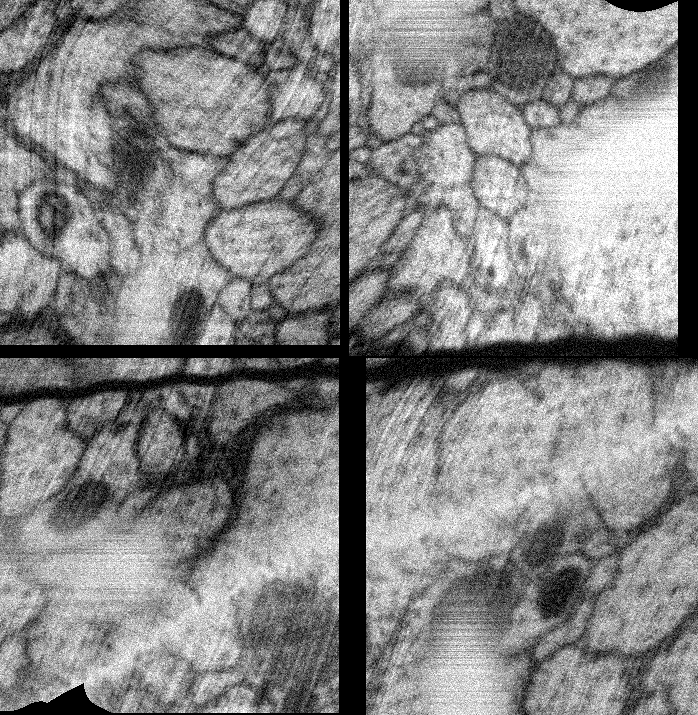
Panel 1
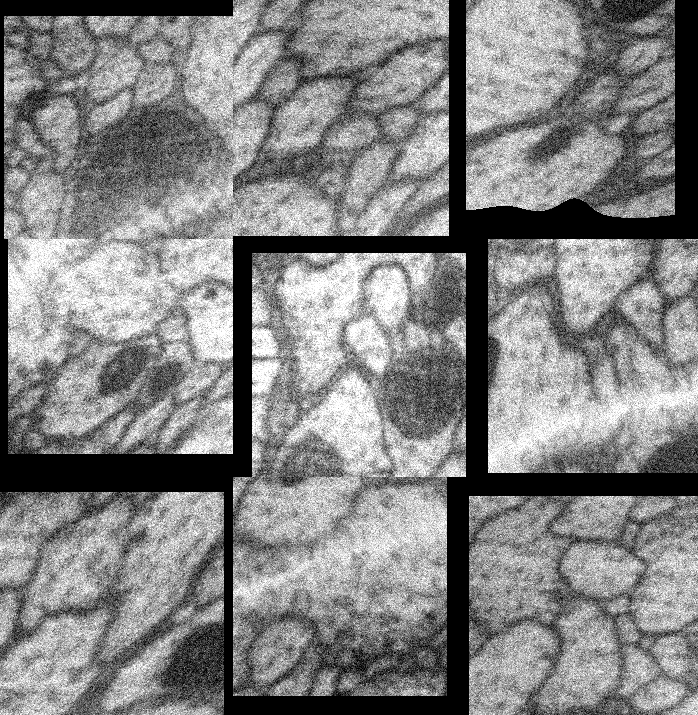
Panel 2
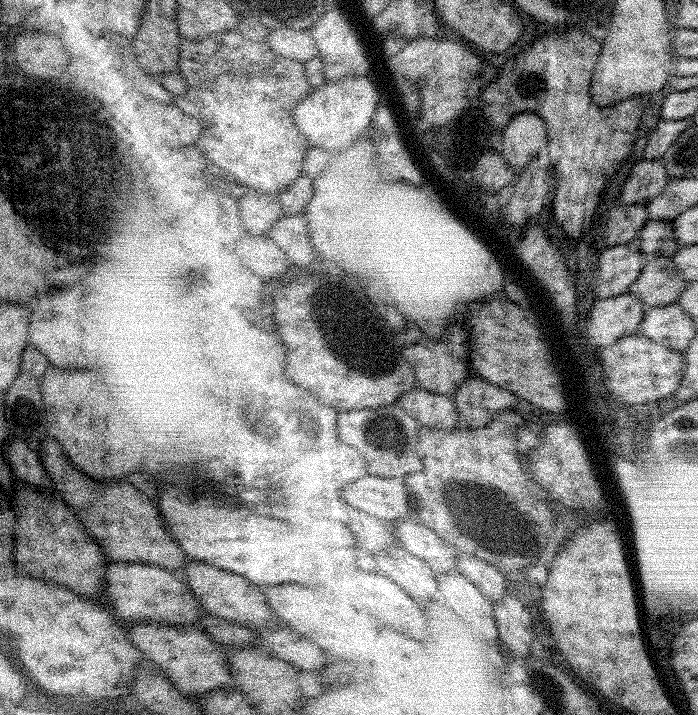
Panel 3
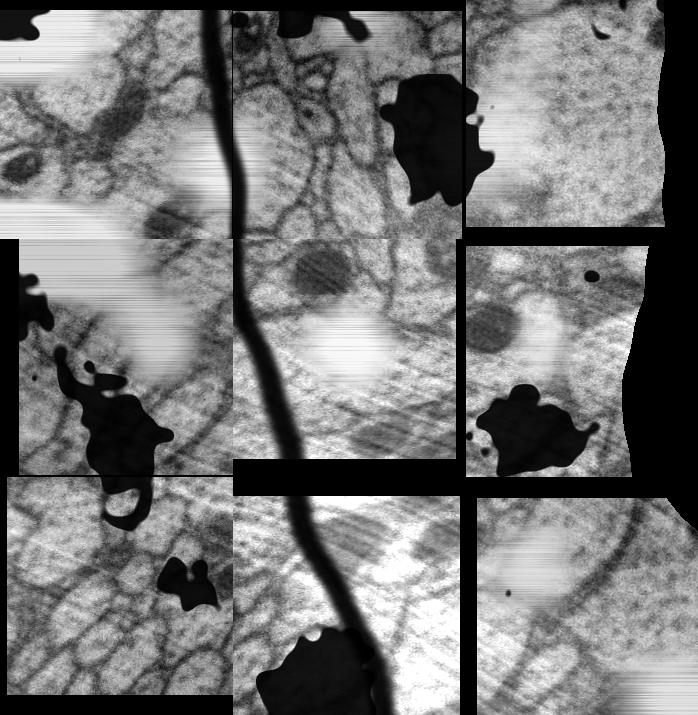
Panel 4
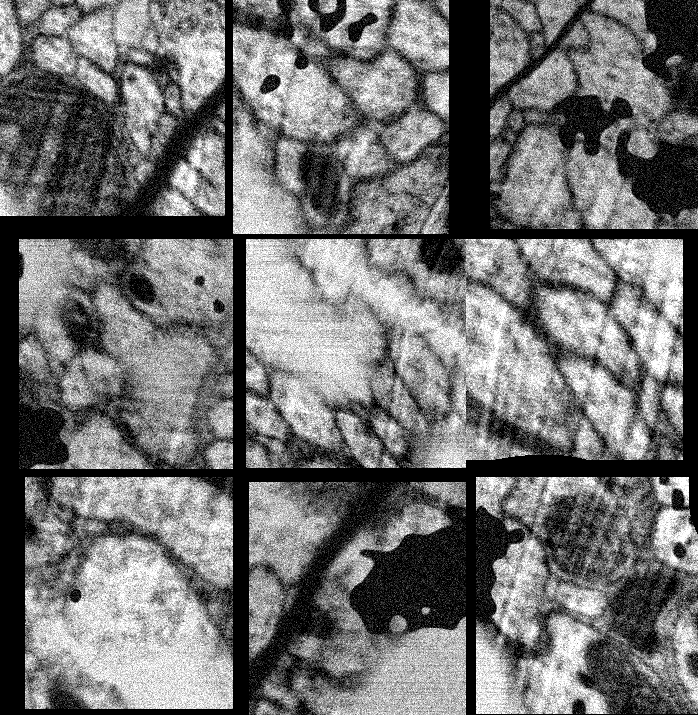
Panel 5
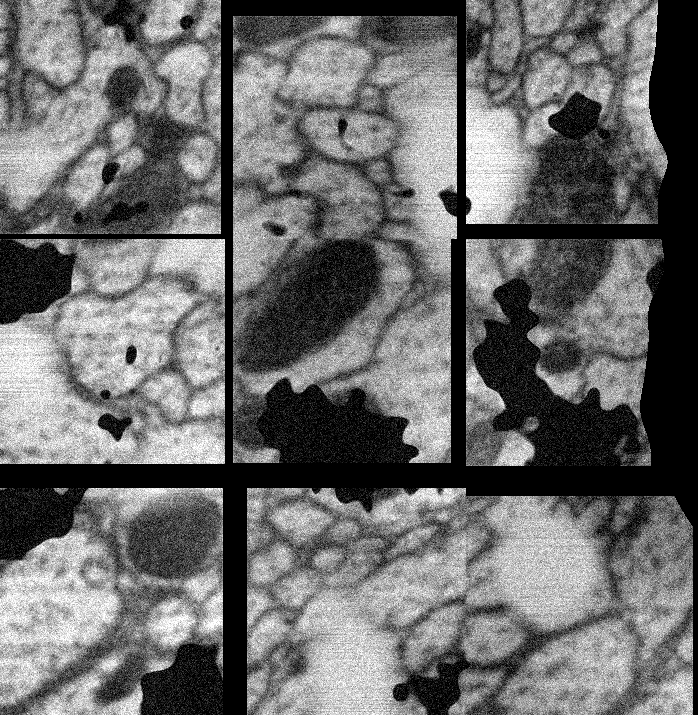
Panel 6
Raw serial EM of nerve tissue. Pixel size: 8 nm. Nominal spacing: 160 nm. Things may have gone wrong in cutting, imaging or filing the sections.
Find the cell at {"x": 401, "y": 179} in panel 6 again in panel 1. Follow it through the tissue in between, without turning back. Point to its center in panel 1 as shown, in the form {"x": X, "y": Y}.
{"x": 357, "y": 216}

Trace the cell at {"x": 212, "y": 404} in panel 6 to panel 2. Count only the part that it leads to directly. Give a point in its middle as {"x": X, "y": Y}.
{"x": 686, "y": 326}

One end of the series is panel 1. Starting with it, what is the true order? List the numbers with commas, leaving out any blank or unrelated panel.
1, 4, 5, 2, 3, 6

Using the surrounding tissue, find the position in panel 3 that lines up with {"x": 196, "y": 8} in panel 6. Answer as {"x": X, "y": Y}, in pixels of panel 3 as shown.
{"x": 426, "y": 0}

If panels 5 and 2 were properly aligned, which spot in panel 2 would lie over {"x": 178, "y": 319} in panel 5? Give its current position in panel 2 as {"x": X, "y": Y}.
{"x": 285, "y": 275}

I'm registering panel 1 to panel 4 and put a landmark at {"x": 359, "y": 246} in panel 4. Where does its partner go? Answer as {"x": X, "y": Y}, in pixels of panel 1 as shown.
{"x": 447, "y": 320}

